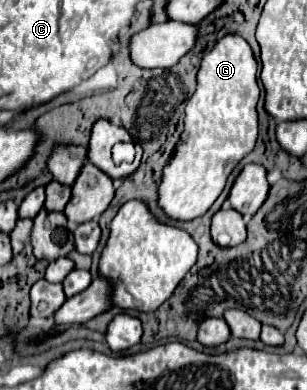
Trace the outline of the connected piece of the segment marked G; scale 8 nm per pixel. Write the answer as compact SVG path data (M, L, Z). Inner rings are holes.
M227 33L205 53L197 71L197 89L185 105L185 129L167 167L163 167L157 189L157 205L175 221L201 217L225 187L235 165L253 151L257 141L257 61L249 43Z

